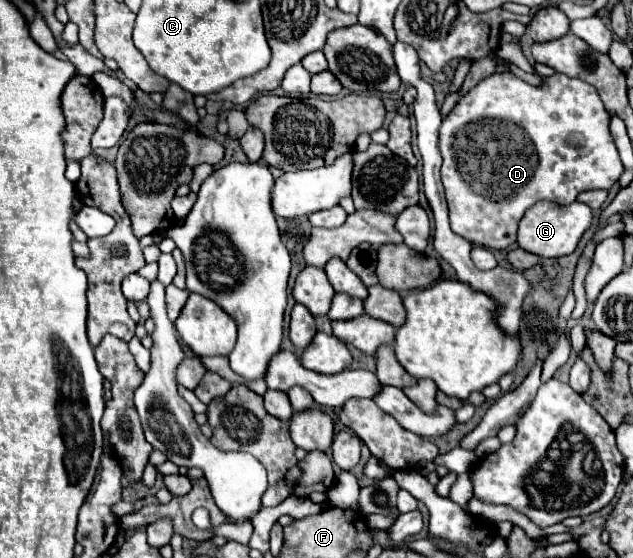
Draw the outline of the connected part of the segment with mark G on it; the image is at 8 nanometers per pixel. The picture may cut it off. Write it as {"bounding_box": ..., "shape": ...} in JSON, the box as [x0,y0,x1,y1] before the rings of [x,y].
{"bounding_box":[518,201,592,257],"shape":[[[538,201],[536,205],[532,205],[522,221],[520,221],[520,229],[518,229],[518,245],[528,251],[534,253],[538,257],[562,257],[562,255],[570,255],[582,233],[590,227],[592,223],[592,209],[588,205],[582,205],[578,201],[574,201],[572,205],[558,205],[558,203],[550,203],[550,201]]]}

